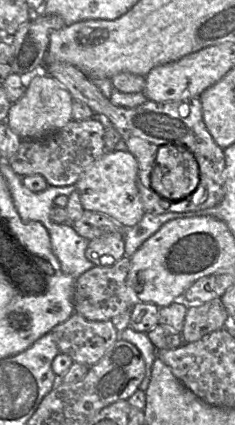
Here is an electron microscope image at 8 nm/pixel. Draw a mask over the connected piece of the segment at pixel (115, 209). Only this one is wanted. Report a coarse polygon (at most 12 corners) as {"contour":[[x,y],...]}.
{"contour":[[105,151],[75,183],[83,209],[126,228],[145,213],[138,162]]}

